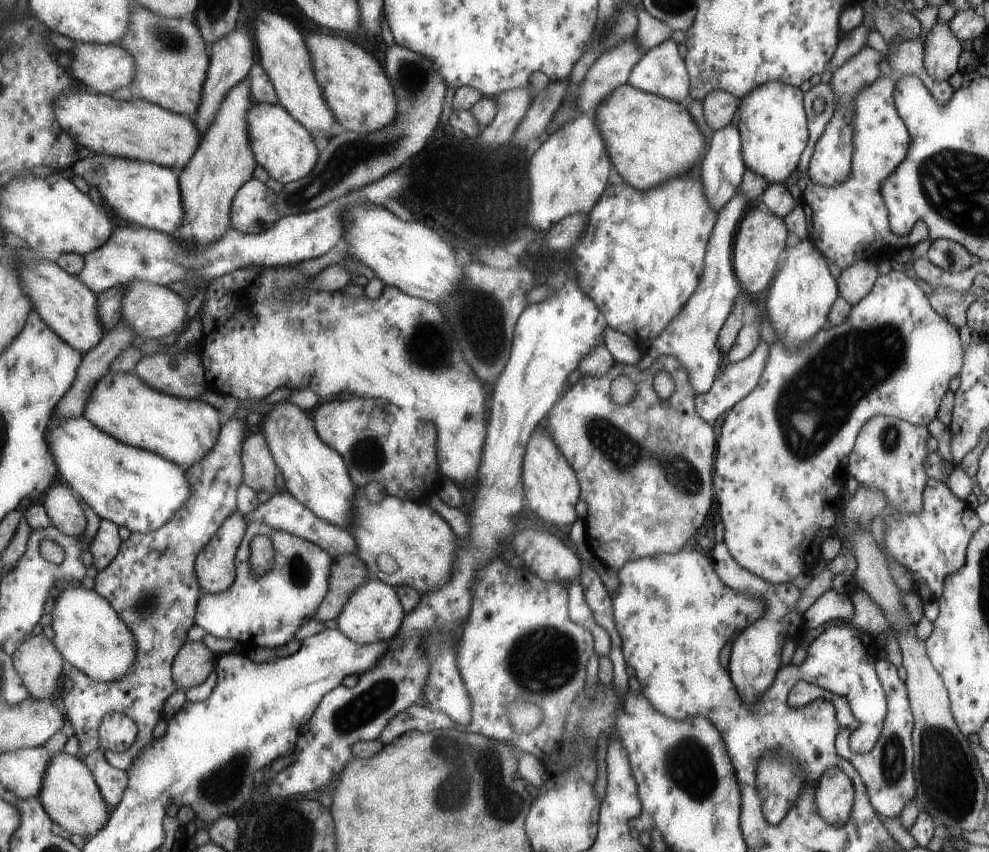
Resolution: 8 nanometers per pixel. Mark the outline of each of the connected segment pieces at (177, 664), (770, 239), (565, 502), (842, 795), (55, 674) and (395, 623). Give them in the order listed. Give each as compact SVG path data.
M187 641L174 661L174 679L185 691L203 684L216 670L215 653L202 641Z
M750 207L739 222L732 240L732 269L741 290L749 294L759 294L765 290L777 270L779 256L785 248L785 226L773 213L763 214L756 207Z
M545 426L538 427L525 445L524 493L525 502L536 516L553 524L572 524L575 520L575 502L579 500L579 485L576 471L569 466L568 459L561 454L556 443L543 432Z
M840 768L828 769L819 777L814 794L815 808L826 823L839 826L852 812L852 804L855 800L853 785Z
M36 635L17 644L14 665L36 699L53 699L61 688L66 663L53 639Z
M368 579L358 586L345 601L343 609L336 618L337 629L341 634L360 645L368 645L379 641L389 641L403 622L403 607L395 588L381 581Z

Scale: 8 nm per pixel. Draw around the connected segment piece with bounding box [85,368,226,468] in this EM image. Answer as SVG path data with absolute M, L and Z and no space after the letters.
M111 368L93 387L86 404L85 416L95 426L113 435L117 440L161 455L186 468L201 461L203 457L207 457L212 452L216 442L219 441L220 430L226 421L218 409L207 402L167 395L147 384L141 377L137 377L134 371L115 372L111 371Z

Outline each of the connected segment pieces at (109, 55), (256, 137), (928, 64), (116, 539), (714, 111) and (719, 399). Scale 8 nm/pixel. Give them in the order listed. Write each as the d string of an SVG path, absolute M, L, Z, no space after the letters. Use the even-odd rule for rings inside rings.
M73 40L72 61L69 70L81 86L99 94L111 94L114 90L131 86L136 76L136 58L121 45L86 43Z
M255 102L248 114L248 133L258 164L283 185L302 179L315 166L317 148L309 136L309 129L293 118L281 103Z
M935 23L925 38L923 63L929 76L937 81L947 79L957 71L957 58L961 52L960 40L949 30L948 23Z
M102 519L95 537L87 548L93 556L93 566L97 572L108 567L108 564L119 552L122 542L119 525L113 521Z
M713 89L702 98L702 111L711 130L723 129L731 122L739 100L728 91Z
M760 341L760 344L756 346L756 349L747 358L734 363L724 362L711 388L707 392L695 396L696 413L705 422L717 420L719 414L723 415L723 412L727 412L736 402L739 402L746 394L756 388L760 374L764 370L768 346L766 342Z

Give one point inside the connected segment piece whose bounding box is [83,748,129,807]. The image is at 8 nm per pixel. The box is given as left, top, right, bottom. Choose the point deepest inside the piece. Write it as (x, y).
(113, 782)

